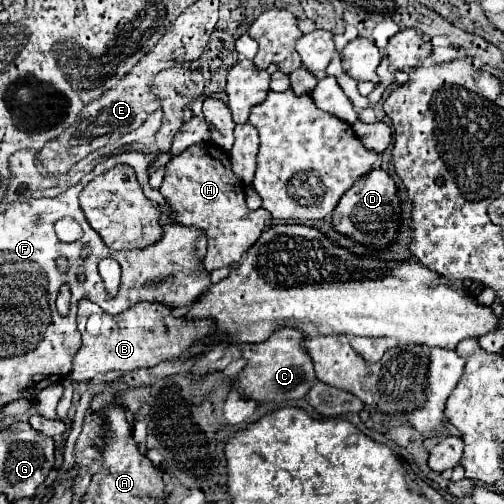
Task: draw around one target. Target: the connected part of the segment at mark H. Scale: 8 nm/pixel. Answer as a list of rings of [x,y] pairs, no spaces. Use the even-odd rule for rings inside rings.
[[[194,144],[182,154],[174,156],[166,164],[166,178],[160,186],[166,206],[172,212],[172,220],[182,226],[194,226],[204,230],[208,240],[208,252],[204,256],[204,268],[214,272],[222,266],[238,264],[242,254],[260,238],[262,230],[270,224],[268,210],[248,210],[246,188],[232,172],[228,152],[216,144]]]

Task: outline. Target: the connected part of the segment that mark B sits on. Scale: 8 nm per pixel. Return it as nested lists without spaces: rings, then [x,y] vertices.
[[[82,300],[78,304],[78,330],[82,334],[82,348],[74,356],[68,378],[74,382],[88,382],[98,374],[132,372],[136,368],[152,368],[158,362],[174,360],[178,354],[186,354],[196,340],[208,338],[214,332],[214,324],[208,320],[174,318],[168,306],[150,302],[138,302],[124,314],[110,316],[100,306]]]

